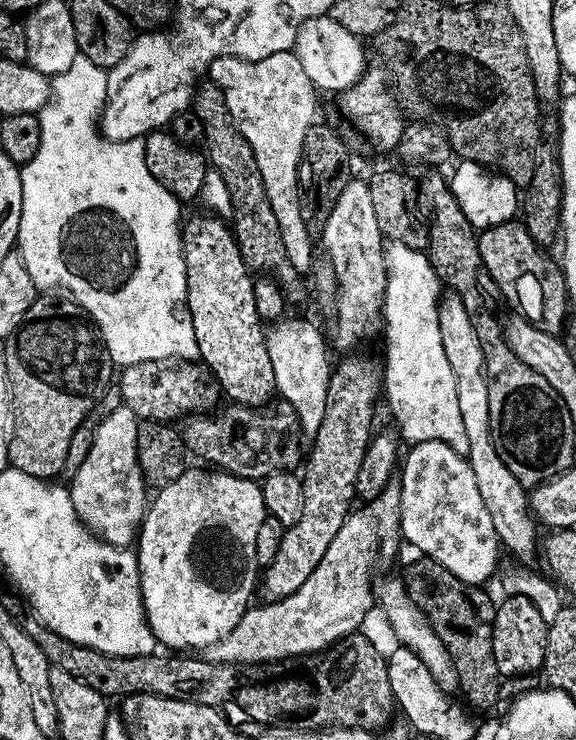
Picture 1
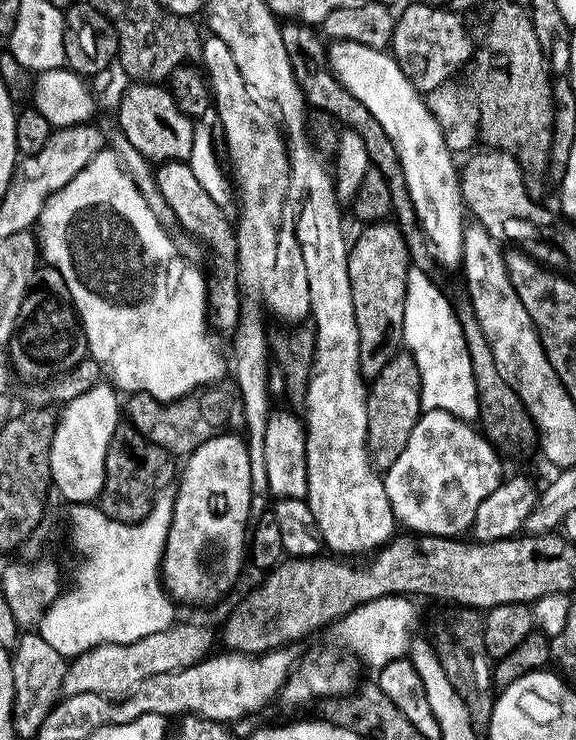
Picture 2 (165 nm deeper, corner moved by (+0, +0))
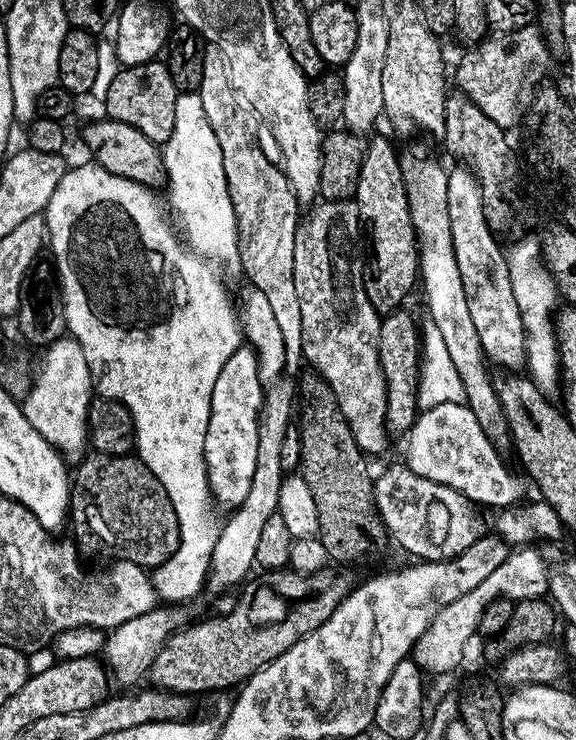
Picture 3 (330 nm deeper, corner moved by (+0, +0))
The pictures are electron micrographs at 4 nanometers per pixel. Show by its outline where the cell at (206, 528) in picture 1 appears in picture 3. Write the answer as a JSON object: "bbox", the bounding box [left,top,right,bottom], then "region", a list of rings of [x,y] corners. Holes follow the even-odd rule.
{"bbox":[204,346,266,510],"region":[[[249,346],[236,348],[234,354],[226,358],[226,366],[222,366],[217,380],[214,381],[214,394],[210,398],[210,422],[206,426],[204,447],[204,461],[213,501],[217,505],[225,504],[228,510],[234,510],[240,505],[250,491],[250,482],[254,478],[254,461],[258,458],[258,418],[260,408],[264,405],[265,391],[266,388],[260,384],[258,378],[258,358],[255,350]]]}

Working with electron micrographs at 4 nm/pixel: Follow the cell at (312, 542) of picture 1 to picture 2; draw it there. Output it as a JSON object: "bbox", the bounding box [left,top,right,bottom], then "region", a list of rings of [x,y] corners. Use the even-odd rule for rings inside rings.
{"bbox":[348,222,410,378],"region":[[[372,222],[361,228],[364,229],[360,237],[353,239],[348,249],[348,273],[354,298],[354,318],[358,326],[360,375],[374,378],[382,374],[382,366],[390,362],[404,339],[406,278],[410,257],[399,224]]]}

